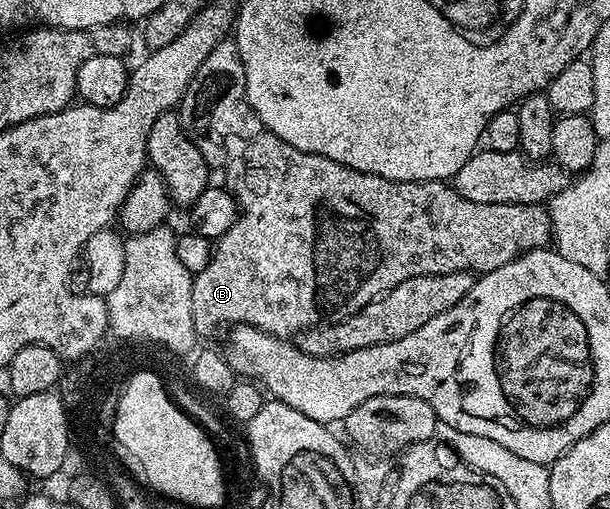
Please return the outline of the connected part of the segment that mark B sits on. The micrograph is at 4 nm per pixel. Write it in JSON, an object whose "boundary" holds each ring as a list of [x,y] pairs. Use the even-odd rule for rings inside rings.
{"boundary":[[[269,131],[256,136],[250,141],[248,148],[251,149],[244,156],[236,155],[226,169],[228,170],[226,187],[235,195],[235,200],[239,203],[237,222],[233,222],[233,226],[229,226],[229,230],[214,245],[209,266],[205,266],[205,270],[194,273],[192,316],[195,329],[203,338],[213,335],[218,328],[225,327],[226,329],[228,326],[237,324],[248,324],[271,336],[294,338],[306,328],[322,325],[326,320],[334,322],[357,314],[357,310],[369,306],[369,302],[393,290],[401,282],[408,280],[410,276],[440,276],[454,272],[472,274],[492,272],[535,248],[545,248],[552,243],[550,214],[542,204],[469,202],[469,198],[461,198],[461,194],[457,194],[457,190],[450,183],[442,180],[397,182],[389,178],[381,178],[377,174],[365,174],[361,170],[341,166],[341,162],[333,162],[324,156],[297,150],[289,146],[289,142],[281,142],[281,138],[277,138]]]}

